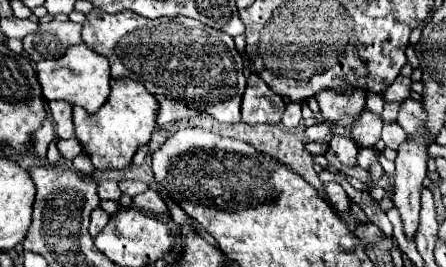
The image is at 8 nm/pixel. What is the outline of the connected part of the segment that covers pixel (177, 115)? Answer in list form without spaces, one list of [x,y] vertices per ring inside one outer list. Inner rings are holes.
[[[162,95],[158,101],[160,101],[160,113],[158,113],[158,119],[156,119],[158,125],[178,121],[178,119],[190,119],[190,117],[198,115],[198,111],[186,107],[184,103],[180,103],[176,99],[170,99],[170,97]]]

